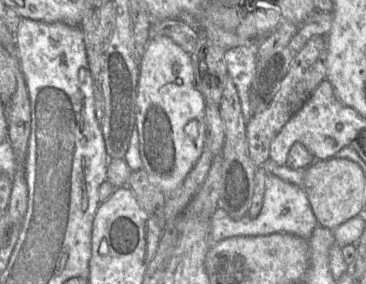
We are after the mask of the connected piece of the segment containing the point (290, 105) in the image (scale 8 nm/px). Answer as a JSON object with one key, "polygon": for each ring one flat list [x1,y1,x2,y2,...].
{"polygon":[[313,36,292,62,287,75,267,109,254,114,246,123,249,156,256,167,270,160,270,145,283,126,302,108,317,86,326,79,326,36]]}

